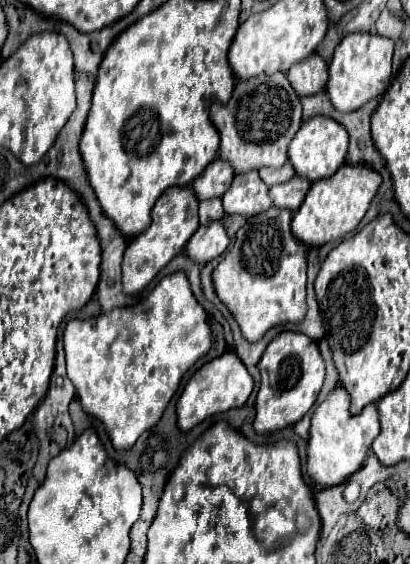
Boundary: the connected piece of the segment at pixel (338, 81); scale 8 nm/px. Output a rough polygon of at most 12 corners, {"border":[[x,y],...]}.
{"border":[[350,33],[334,51],[326,93],[340,113],[382,97],[394,43]]}

